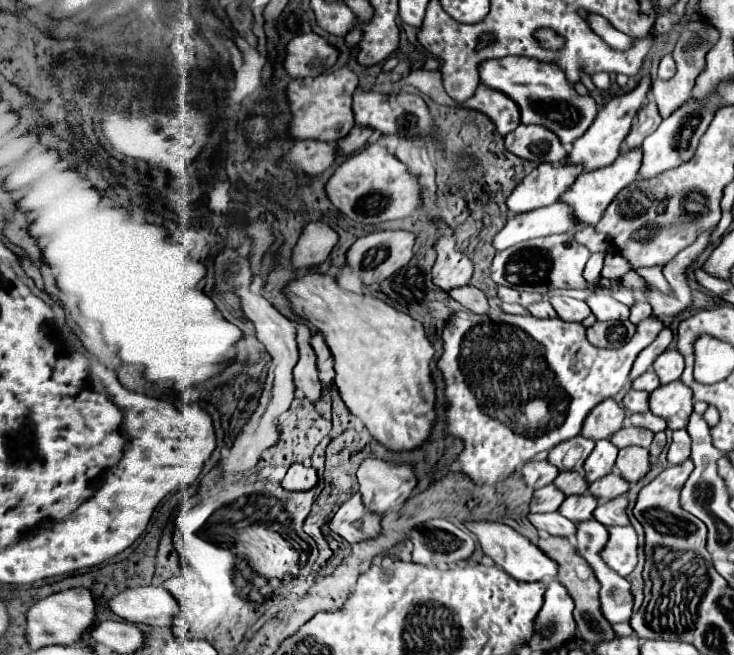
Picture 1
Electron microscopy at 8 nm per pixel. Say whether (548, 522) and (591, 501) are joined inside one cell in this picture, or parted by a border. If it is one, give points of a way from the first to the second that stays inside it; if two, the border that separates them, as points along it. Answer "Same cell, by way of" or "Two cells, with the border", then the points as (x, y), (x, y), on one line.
Two cells, with the border (558, 510), (564, 517), (567, 517), (568, 519), (570, 519), (570, 521), (573, 521), (576, 524)

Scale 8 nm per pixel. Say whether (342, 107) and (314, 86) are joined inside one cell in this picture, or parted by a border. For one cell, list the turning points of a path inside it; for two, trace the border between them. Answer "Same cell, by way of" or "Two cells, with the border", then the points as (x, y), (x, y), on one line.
Same cell, by way of (323, 105)

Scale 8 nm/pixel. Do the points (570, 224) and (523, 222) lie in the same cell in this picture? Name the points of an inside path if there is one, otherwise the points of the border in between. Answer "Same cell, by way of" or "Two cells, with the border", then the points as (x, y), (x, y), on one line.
Same cell, by way of (546, 220)

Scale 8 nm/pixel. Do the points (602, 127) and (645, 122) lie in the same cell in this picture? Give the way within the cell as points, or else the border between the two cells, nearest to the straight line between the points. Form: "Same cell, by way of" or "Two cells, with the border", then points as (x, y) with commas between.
Two cells, with the border (626, 147), (626, 137), (632, 130), (632, 125), (638, 116), (639, 110), (650, 98)

